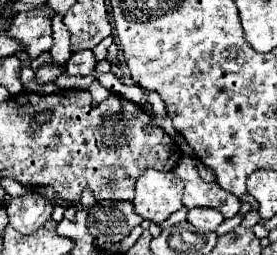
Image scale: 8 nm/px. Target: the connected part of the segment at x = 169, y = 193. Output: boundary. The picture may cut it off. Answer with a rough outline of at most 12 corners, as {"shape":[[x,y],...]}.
{"shape":[[146,170],[134,210],[164,222],[182,208],[184,182],[174,172]]}

